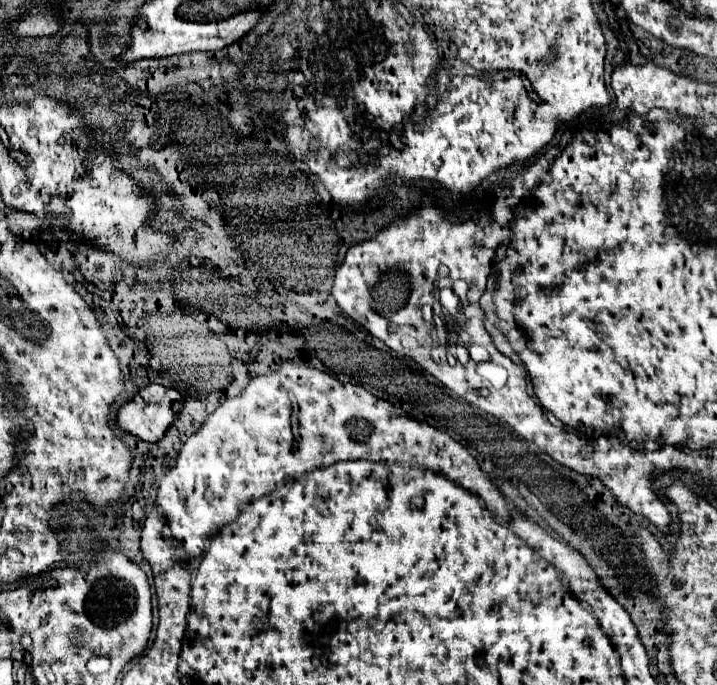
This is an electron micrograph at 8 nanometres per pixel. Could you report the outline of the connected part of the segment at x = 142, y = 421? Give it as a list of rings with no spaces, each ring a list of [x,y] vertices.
[[[149,384],[119,410],[119,428],[145,442],[157,442],[177,420],[181,408],[183,396],[177,390]]]

